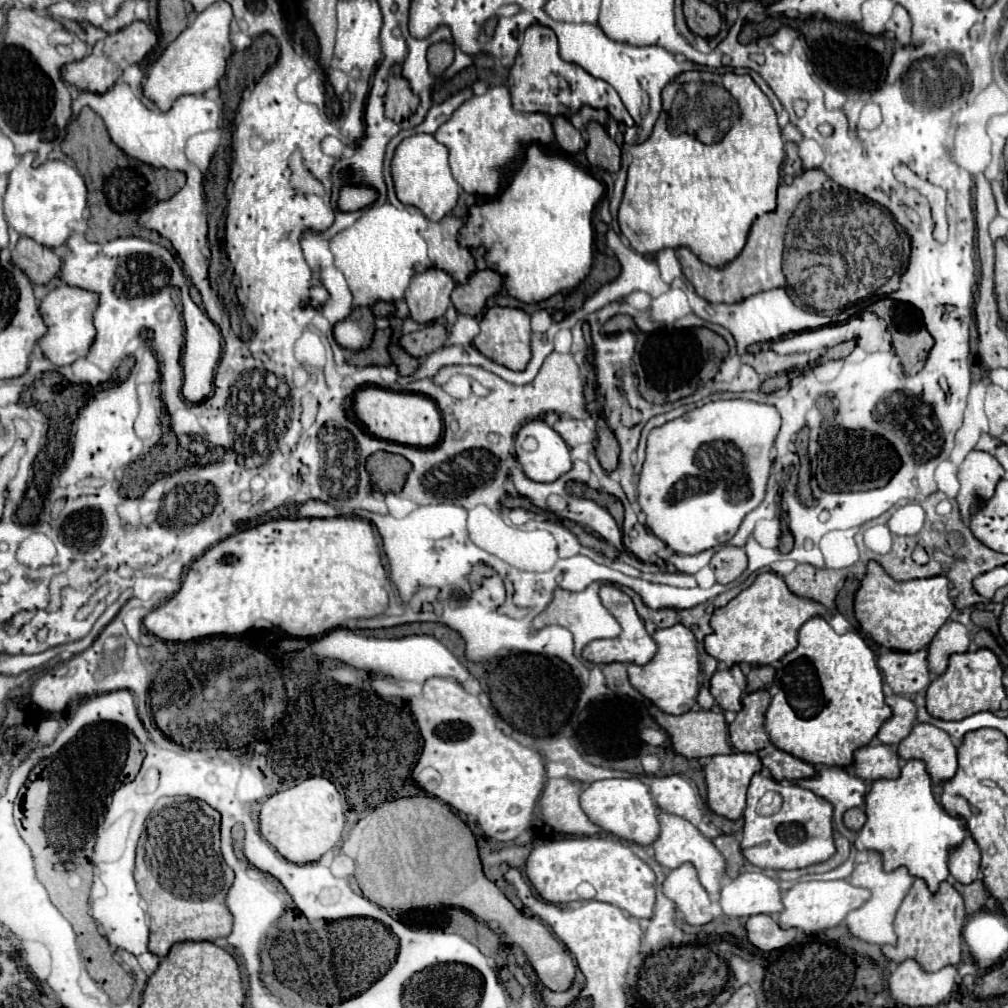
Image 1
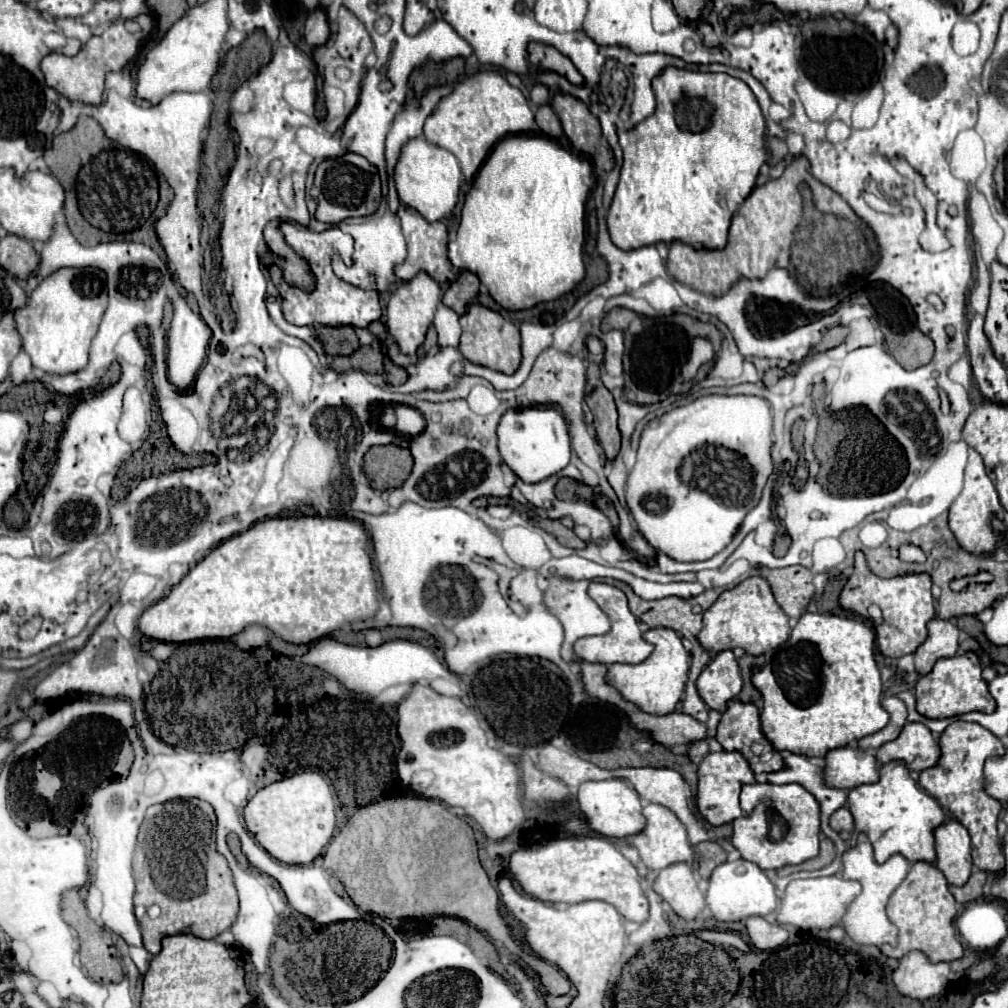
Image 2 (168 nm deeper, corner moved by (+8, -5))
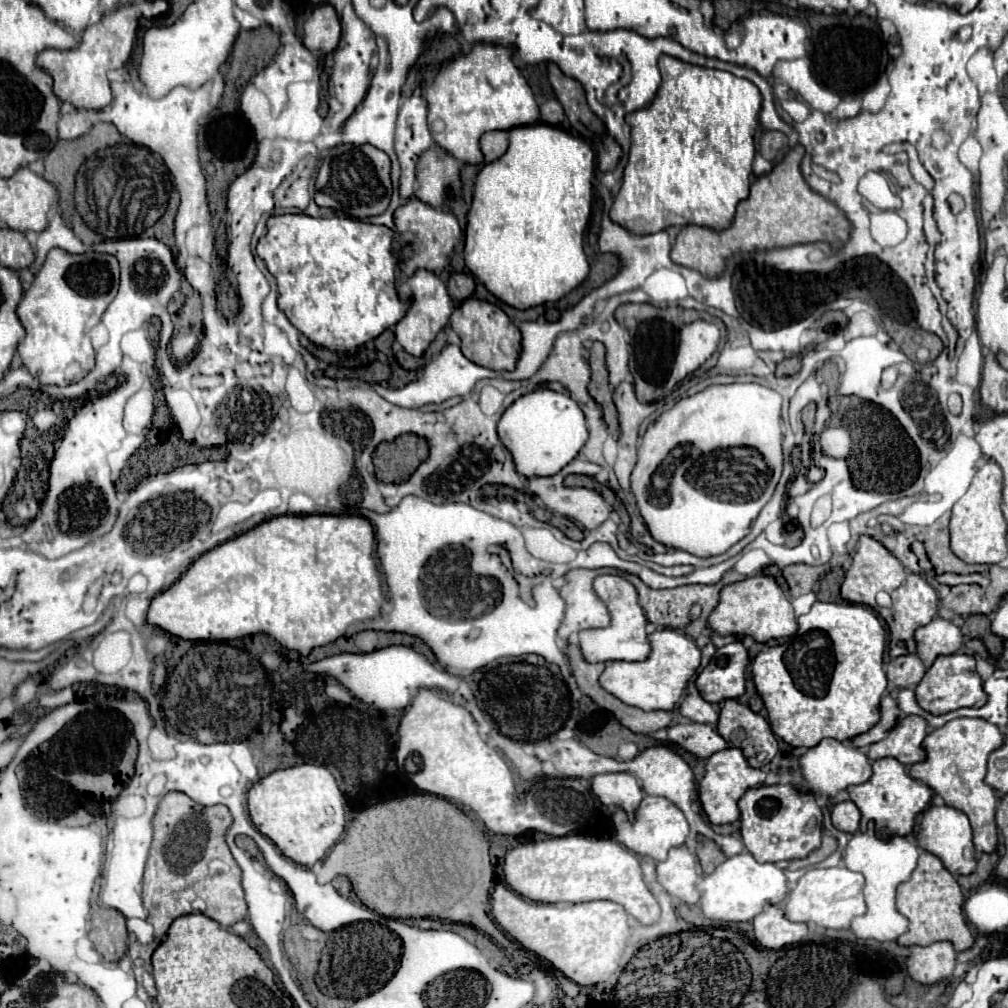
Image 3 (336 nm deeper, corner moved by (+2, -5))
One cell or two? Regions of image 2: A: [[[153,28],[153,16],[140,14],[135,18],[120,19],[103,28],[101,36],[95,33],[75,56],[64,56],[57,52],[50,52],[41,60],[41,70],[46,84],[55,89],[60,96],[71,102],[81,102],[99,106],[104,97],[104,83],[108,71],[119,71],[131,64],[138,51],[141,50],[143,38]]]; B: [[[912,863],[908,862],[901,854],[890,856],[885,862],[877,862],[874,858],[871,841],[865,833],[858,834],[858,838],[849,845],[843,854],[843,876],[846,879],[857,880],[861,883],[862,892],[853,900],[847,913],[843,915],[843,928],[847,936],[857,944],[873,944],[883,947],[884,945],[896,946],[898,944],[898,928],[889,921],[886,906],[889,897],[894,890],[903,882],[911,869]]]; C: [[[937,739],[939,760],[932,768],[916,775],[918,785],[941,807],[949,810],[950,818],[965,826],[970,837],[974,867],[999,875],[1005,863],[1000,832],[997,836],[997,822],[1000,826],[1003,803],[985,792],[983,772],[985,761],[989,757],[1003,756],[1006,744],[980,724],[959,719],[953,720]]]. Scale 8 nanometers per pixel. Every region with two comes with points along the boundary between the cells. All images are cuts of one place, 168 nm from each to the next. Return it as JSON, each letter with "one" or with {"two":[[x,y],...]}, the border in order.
{"A":"one","B":"one","C":"one"}

